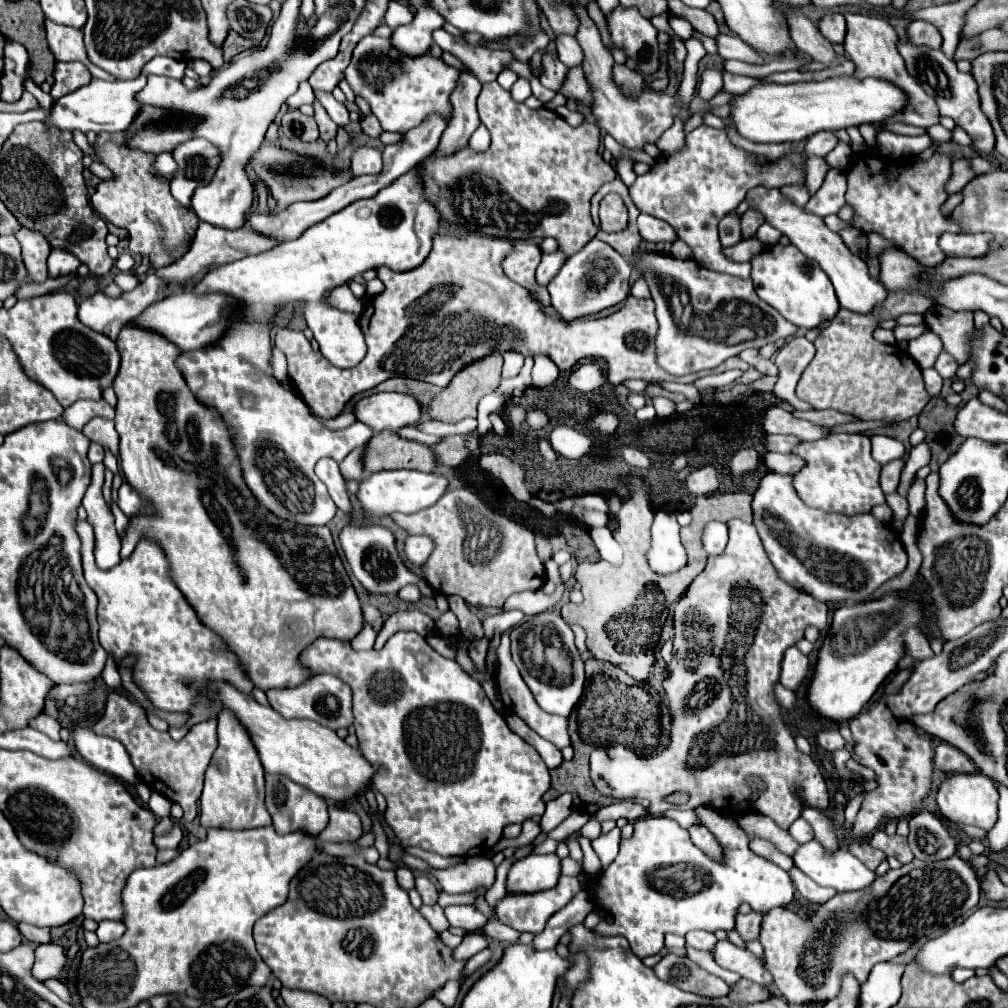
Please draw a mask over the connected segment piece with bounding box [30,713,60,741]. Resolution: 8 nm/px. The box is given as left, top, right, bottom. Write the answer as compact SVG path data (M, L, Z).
M40 713L36 719L32 719L32 721L30 721L30 727L42 731L44 735L48 735L48 737L54 739L54 741L60 741L60 735L58 735L60 725L58 725L56 719L52 719L52 717L46 715L46 713Z

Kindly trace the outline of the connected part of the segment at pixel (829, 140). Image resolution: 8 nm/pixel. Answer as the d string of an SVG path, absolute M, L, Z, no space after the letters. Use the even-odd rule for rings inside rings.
M820 131L820 133L814 133L812 137L808 137L806 141L806 153L808 155L820 155L820 157L826 157L838 143L838 137L836 133L832 131Z

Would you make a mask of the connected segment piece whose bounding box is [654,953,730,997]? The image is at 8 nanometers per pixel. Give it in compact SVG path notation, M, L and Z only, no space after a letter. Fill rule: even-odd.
M668 953L660 959L660 963L654 967L654 973L658 979L668 981L676 985L682 991L690 991L702 997L724 997L728 995L728 985L718 979L716 975L704 971L688 957L680 957L674 953Z

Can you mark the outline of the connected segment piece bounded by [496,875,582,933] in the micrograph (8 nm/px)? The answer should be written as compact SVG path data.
M560 875L558 885L548 891L532 895L506 895L496 905L496 915L502 923L510 925L520 933L540 933L544 931L548 917L552 917L556 911L568 905L568 901L572 901L580 889L582 887L578 883L578 877Z

